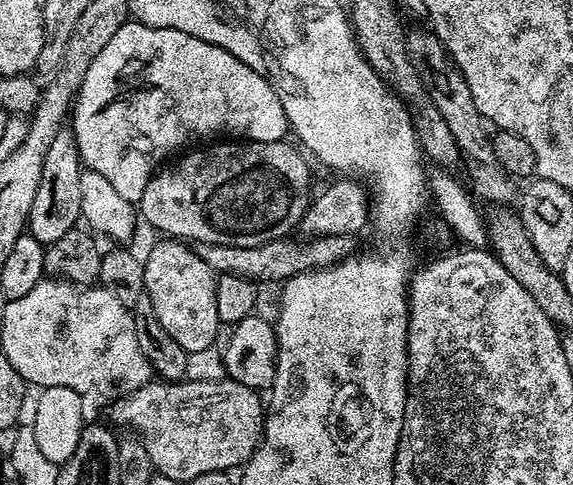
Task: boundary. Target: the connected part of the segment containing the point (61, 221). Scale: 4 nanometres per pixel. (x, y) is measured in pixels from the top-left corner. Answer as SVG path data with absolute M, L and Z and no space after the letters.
M65 126L54 134L50 150L46 150L46 162L42 162L42 178L38 182L38 194L34 194L34 206L30 206L27 231L39 244L58 242L62 234L73 231L81 223L81 179L82 161L76 135Z

